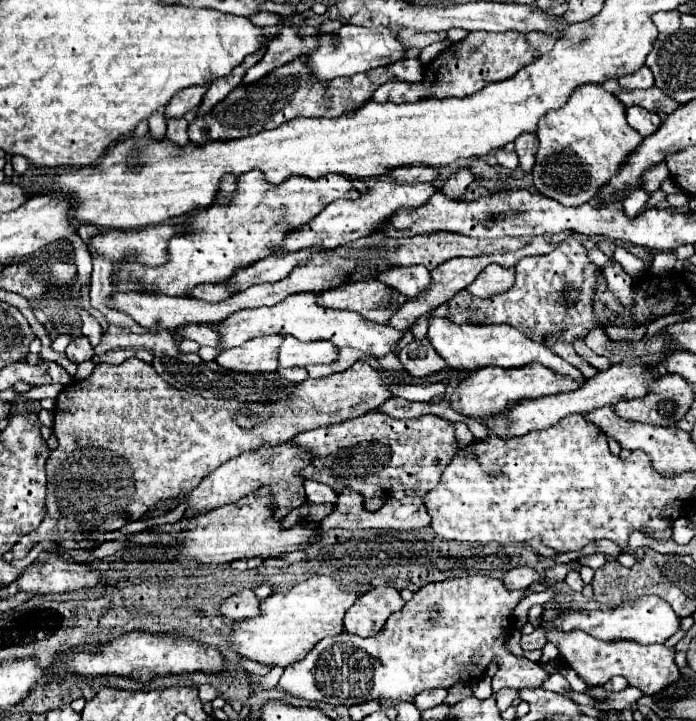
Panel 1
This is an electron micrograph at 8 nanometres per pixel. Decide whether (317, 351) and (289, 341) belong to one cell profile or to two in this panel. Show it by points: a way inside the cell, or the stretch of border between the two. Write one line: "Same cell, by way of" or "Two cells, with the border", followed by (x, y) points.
Same cell, by way of (300, 350)

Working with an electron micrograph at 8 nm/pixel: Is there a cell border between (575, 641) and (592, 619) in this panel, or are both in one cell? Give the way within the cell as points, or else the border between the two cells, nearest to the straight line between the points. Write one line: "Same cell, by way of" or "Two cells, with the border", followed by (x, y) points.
Two cells, with the border (545, 626), (567, 633), (578, 629), (598, 638), (598, 640), (606, 642), (614, 643), (615, 641), (627, 640), (643, 645), (664, 643)

